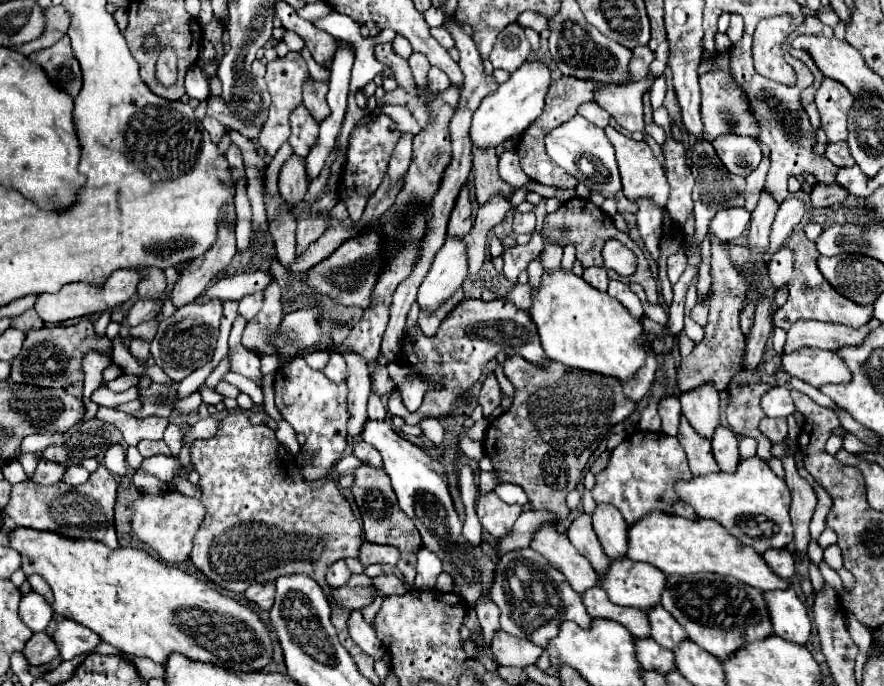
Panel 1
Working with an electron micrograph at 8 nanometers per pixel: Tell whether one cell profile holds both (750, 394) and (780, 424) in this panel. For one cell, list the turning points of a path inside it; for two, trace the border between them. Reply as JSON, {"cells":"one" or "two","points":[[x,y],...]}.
{"cells":"two","points":[[766,417],[760,421],[758,429],[772,444]]}

